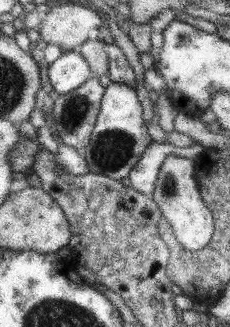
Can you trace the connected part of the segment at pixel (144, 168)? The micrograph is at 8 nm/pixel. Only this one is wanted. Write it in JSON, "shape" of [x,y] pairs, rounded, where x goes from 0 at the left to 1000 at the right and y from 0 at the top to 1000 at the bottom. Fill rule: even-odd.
{"shape":[[[674,434],[617,468],[617,486],[570,517],[561,554],[604,590],[657,596],[670,587],[691,520],[726,477],[757,471],[843,486],[874,474],[891,450],[848,437],[830,450],[752,450],[735,437]]]}

